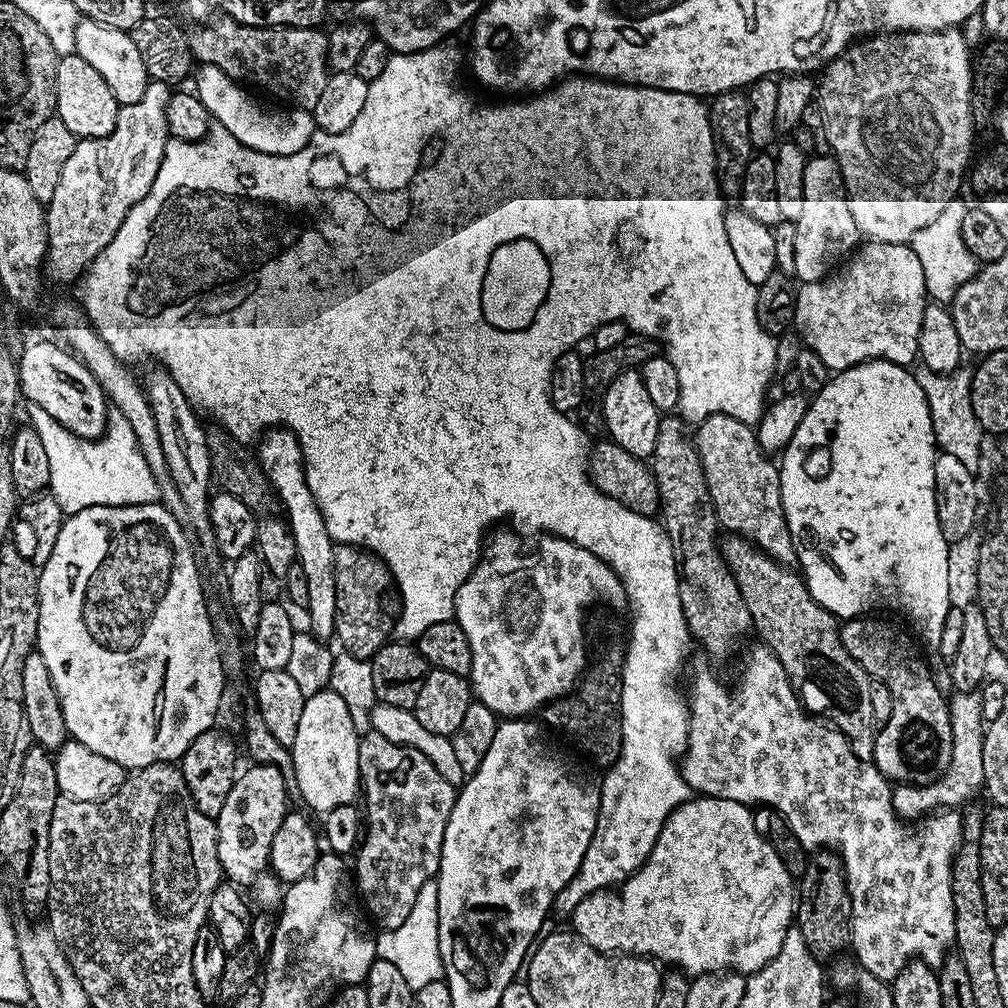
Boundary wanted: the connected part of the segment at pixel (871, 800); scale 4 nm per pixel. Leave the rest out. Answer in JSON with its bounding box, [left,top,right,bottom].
[678,646,962,982]

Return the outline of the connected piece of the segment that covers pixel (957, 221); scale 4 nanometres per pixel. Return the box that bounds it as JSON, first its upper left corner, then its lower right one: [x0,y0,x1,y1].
[908,196,978,306]

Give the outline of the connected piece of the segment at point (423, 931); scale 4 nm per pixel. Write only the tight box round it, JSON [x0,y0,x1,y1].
[376,879,444,990]

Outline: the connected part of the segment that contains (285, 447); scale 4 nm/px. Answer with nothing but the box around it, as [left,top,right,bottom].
[259,426,336,641]

